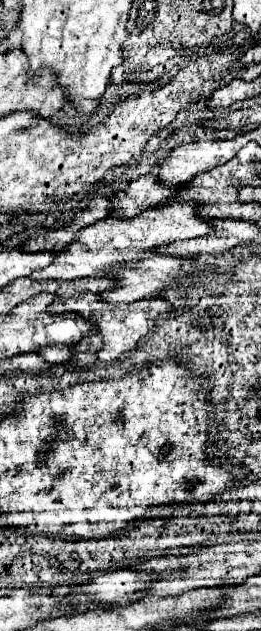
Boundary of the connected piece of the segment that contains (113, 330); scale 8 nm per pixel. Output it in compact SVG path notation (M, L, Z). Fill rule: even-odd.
M85 292L79 298L57 298L51 306L49 312L53 314L61 314L61 312L77 312L79 316L83 316L85 320L91 320L97 328L99 334L103 336L103 350L99 354L101 360L109 362L109 360L117 360L121 358L121 354L133 350L137 346L137 342L153 328L153 322L169 312L169 302L165 298L151 298L151 300L137 300L131 304L111 304L99 298L97 292Z

